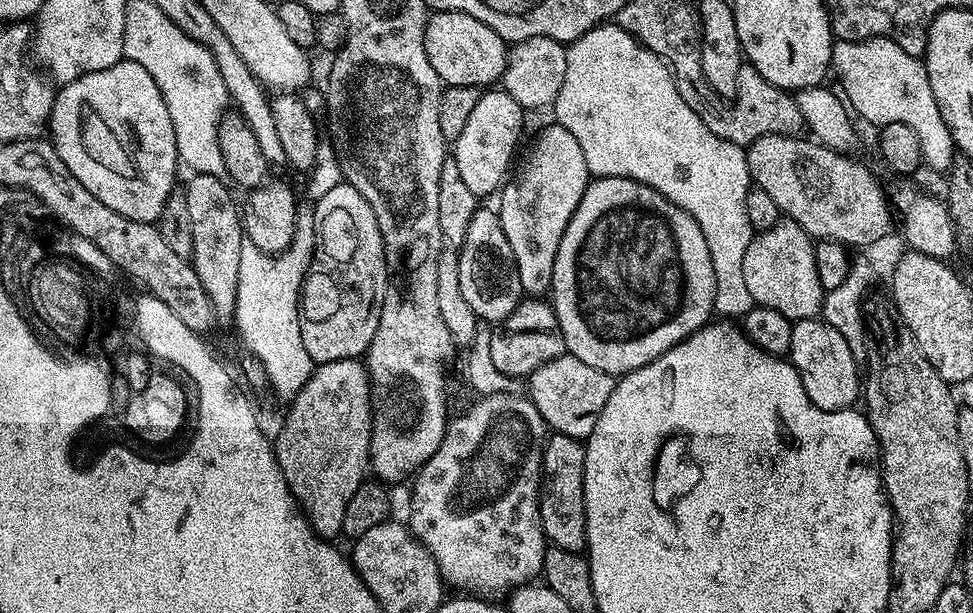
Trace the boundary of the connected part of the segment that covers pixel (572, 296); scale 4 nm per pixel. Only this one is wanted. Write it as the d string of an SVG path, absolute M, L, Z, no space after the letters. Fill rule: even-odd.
M598 176L589 179L586 194L582 194L582 202L578 202L578 210L570 218L570 222L566 226L566 234L562 234L562 242L558 242L558 254L554 258L550 303L553 310L556 311L567 355L586 362L586 366L594 366L594 370L602 370L606 374L619 378L625 372L633 372L654 362L662 354L669 352L675 344L687 340L699 328L709 323L716 303L716 279L714 278L710 250L706 246L706 238L702 234L698 222L694 222L694 218L690 214L686 214L686 210L674 206L674 202L670 202L665 196L658 194L658 190L630 178Z

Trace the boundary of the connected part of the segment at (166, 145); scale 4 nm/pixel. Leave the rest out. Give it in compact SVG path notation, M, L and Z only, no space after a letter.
M121 58L114 66L97 72L87 72L77 80L71 80L55 93L50 121L50 143L55 146L58 158L66 162L66 170L98 198L110 210L118 210L134 222L156 224L166 200L177 187L176 168L178 157L174 142L174 122L170 122L170 110L154 86L154 78L146 74L138 62Z

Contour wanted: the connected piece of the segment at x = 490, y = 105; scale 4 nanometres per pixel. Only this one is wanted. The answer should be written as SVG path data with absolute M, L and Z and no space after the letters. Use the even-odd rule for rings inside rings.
M488 90L480 95L466 127L454 141L454 159L458 174L466 182L467 188L478 198L499 193L502 185L509 179L508 167L516 156L516 147L520 144L520 131L524 128L525 109L520 107L510 94L503 90Z

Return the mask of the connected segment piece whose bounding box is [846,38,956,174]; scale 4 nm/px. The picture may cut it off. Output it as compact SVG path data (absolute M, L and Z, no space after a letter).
M882 38L882 96L851 96L846 103L868 124L883 126L890 122L904 122L918 135L923 165L941 174L951 169L956 147L934 99L923 59L905 52L898 42Z

